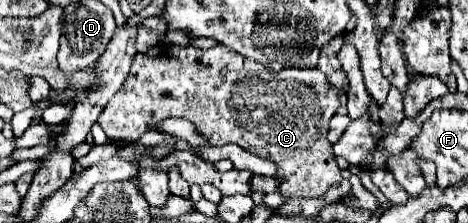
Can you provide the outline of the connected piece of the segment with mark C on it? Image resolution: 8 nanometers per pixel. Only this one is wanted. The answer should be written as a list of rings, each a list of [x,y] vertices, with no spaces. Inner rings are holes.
[[[156,44],[144,54],[136,54],[128,72],[128,78],[120,86],[120,90],[114,94],[114,98],[108,102],[108,106],[100,112],[98,124],[108,134],[108,138],[114,140],[138,140],[146,132],[150,132],[154,124],[176,116],[190,120],[196,124],[198,132],[202,132],[212,146],[224,146],[224,144],[238,144],[240,148],[272,160],[278,164],[278,176],[284,178],[284,184],[280,188],[282,194],[292,198],[320,198],[330,186],[336,186],[342,182],[340,168],[336,164],[336,156],[332,152],[332,144],[326,140],[328,122],[332,118],[332,112],[326,108],[312,108],[312,112],[290,112],[290,106],[274,106],[272,110],[266,106],[256,106],[252,102],[244,108],[242,98],[242,78],[246,78],[246,64],[234,62],[228,70],[228,56],[238,56],[236,52],[228,52],[226,46],[218,44],[210,50],[196,50],[192,46],[172,46],[172,44]]]

